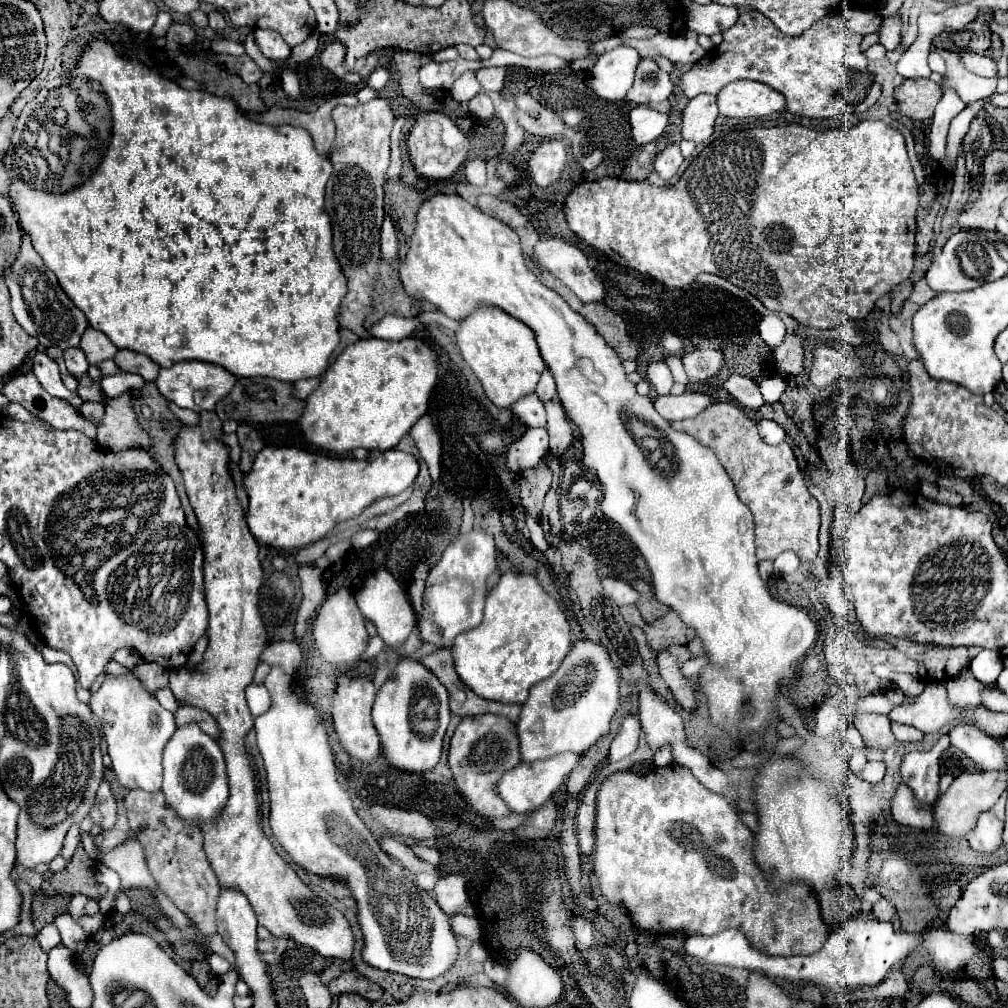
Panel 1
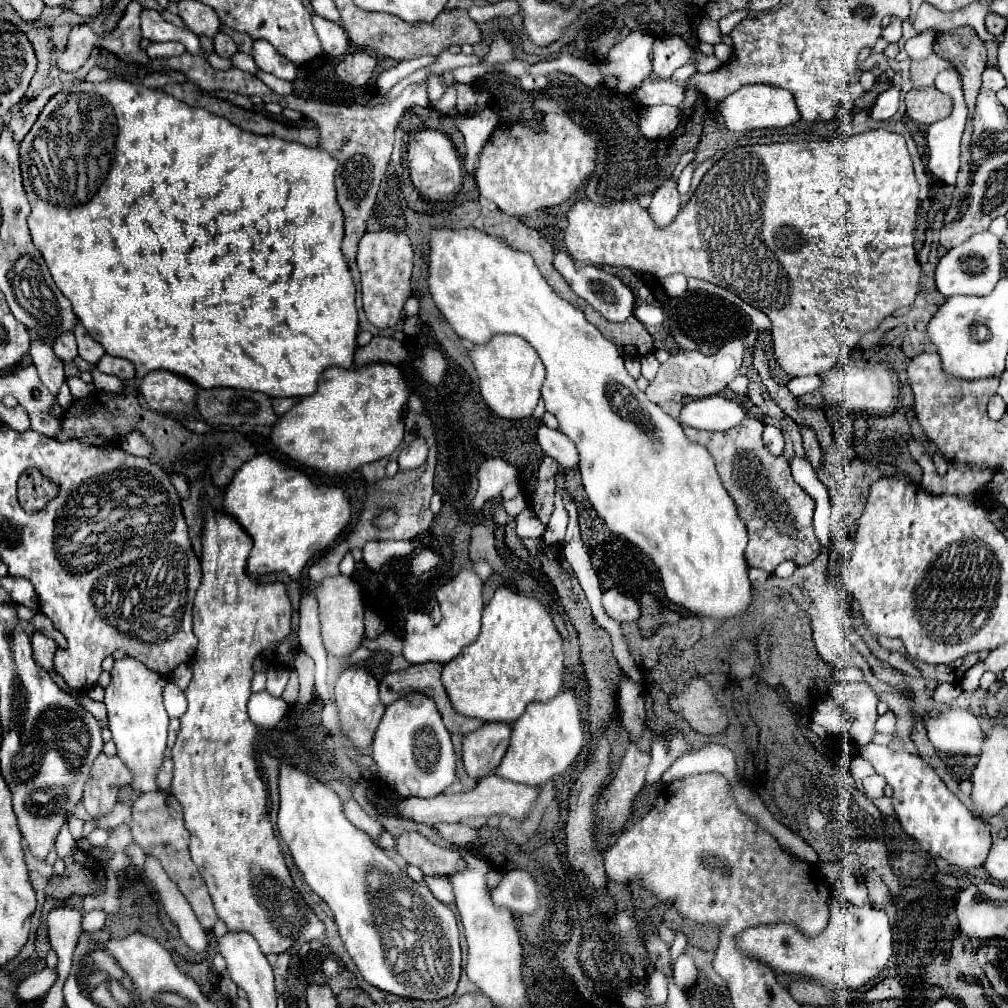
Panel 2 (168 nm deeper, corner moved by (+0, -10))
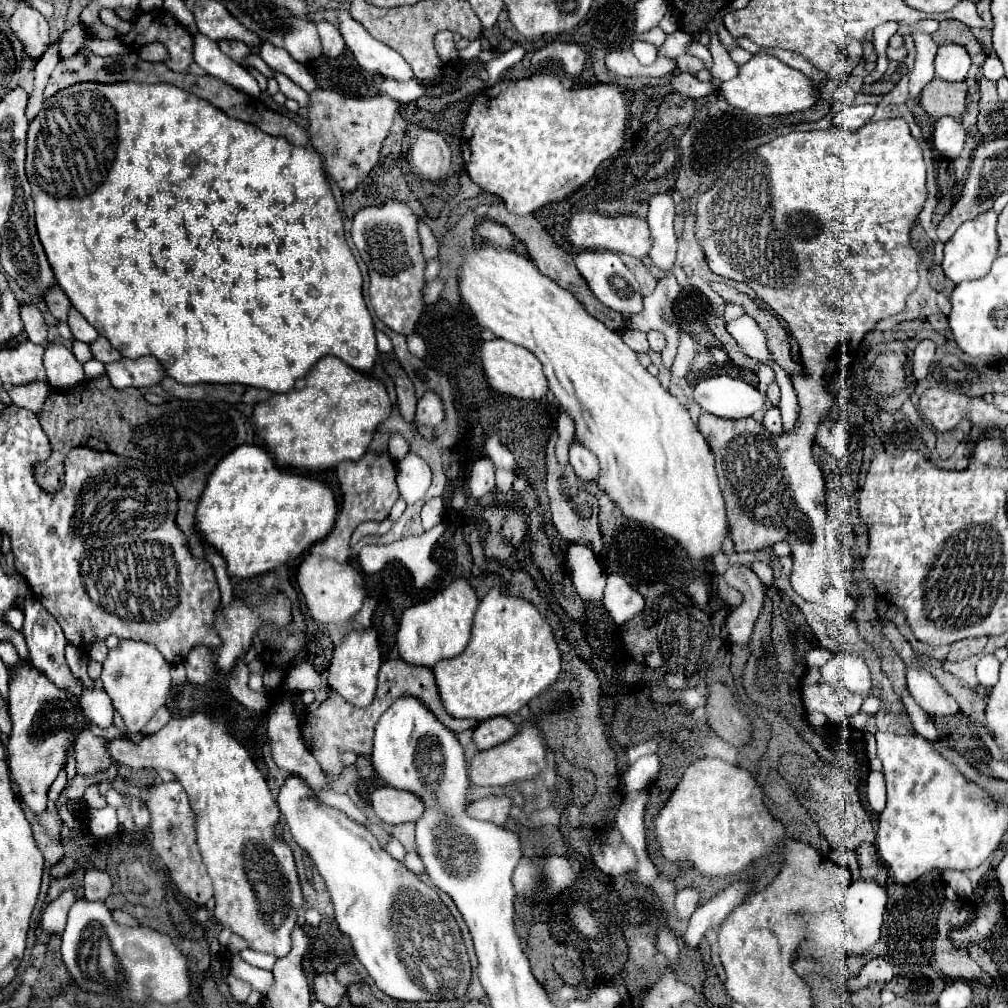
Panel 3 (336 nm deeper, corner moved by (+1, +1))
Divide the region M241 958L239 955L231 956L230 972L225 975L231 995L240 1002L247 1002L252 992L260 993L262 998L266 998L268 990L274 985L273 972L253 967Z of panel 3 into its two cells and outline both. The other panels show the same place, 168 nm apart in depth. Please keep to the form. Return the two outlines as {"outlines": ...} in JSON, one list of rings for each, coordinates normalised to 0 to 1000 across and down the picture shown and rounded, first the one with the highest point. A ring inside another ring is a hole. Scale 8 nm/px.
{"outlines":[[[[237,947],[229,948],[228,966],[237,969],[240,973],[247,975],[250,984],[258,985],[260,990],[264,990],[266,982],[272,977],[272,967],[270,963],[251,959],[244,953],[241,953]]],[[[228,965],[223,967],[223,972],[232,991],[238,994],[245,994],[247,987],[250,985],[247,975],[240,973],[237,969],[233,969],[233,967]]]]}

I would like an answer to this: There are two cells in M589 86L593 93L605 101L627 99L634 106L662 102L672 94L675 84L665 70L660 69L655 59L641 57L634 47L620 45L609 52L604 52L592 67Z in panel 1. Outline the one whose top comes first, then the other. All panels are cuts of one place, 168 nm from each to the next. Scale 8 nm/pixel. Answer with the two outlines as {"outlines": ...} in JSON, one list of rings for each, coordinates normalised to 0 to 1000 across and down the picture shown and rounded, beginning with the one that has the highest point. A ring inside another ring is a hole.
{"outlines":[[[[615,45],[599,52],[587,66],[584,85],[600,100],[622,98],[636,55],[629,47]]],[[[636,57],[622,99],[629,105],[657,101],[667,93],[670,83],[660,69],[655,68],[650,59]]]]}

